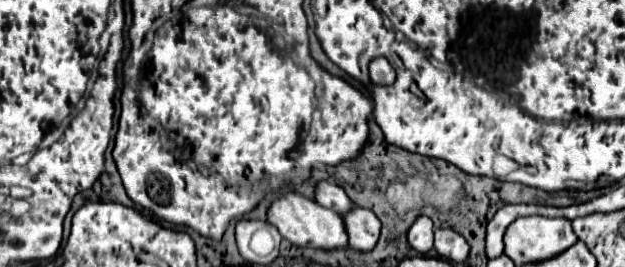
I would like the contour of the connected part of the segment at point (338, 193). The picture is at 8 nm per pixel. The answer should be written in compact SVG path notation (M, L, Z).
M327 181L317 185L317 203L335 211L341 217L355 207L355 203L347 197L347 193L339 185L331 185Z

